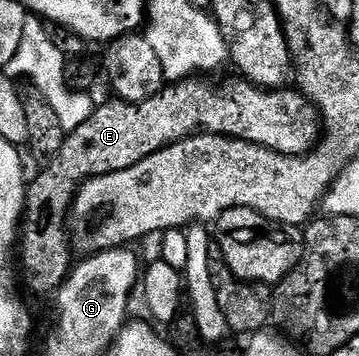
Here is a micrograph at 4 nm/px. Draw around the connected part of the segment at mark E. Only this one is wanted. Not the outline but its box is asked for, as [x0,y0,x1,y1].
[19,78,323,296]

